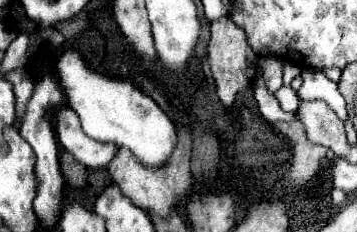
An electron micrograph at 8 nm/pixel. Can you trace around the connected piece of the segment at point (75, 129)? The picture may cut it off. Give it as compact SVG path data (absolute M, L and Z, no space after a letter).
M61 107L55 117L55 131L59 143L75 155L75 159L89 167L89 169L105 169L109 167L111 159L117 155L117 147L111 143L101 143L95 139L89 139L85 131L81 131L81 121L77 119L77 113L69 107Z

